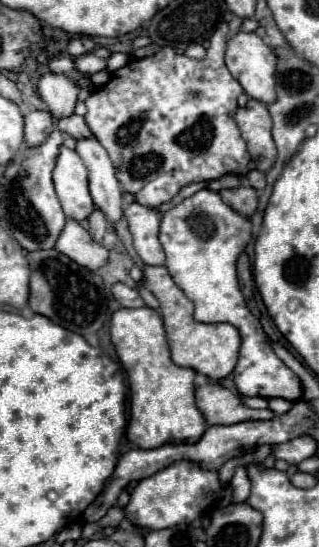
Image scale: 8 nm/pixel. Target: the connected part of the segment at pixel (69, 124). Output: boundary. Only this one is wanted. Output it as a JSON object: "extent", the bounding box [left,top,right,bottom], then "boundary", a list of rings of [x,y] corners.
{"extent":[59,115,93,141],"boundary":[[[71,115],[71,117],[67,117],[67,119],[61,119],[61,121],[59,121],[59,127],[61,127],[69,137],[73,137],[75,141],[79,141],[79,139],[91,139],[91,137],[93,137],[93,133],[91,133],[91,129],[87,127],[85,119],[79,117],[79,115]]]}

